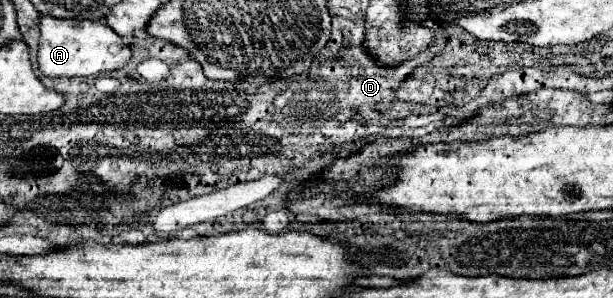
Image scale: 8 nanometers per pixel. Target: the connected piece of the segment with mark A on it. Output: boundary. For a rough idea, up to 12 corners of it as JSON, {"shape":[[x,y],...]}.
{"shape":[[39,16],[45,76],[123,68],[131,48],[107,24]]}

